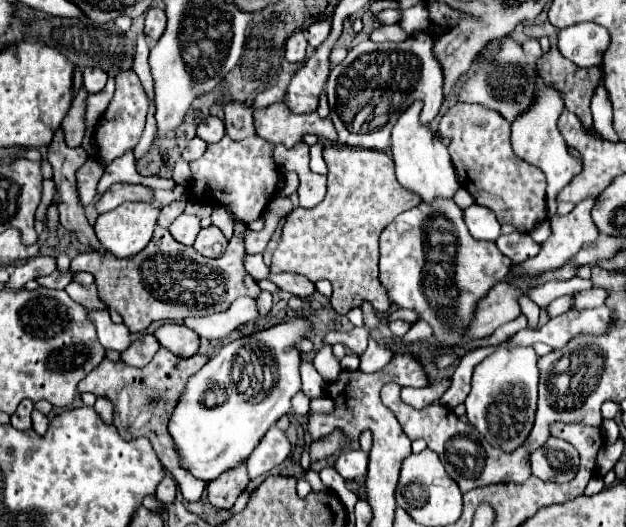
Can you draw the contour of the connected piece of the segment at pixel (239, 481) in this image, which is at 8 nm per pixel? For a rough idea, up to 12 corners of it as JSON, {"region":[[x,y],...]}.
{"region":[[245,464],[207,486],[207,500],[217,510],[233,508],[249,478]]}

